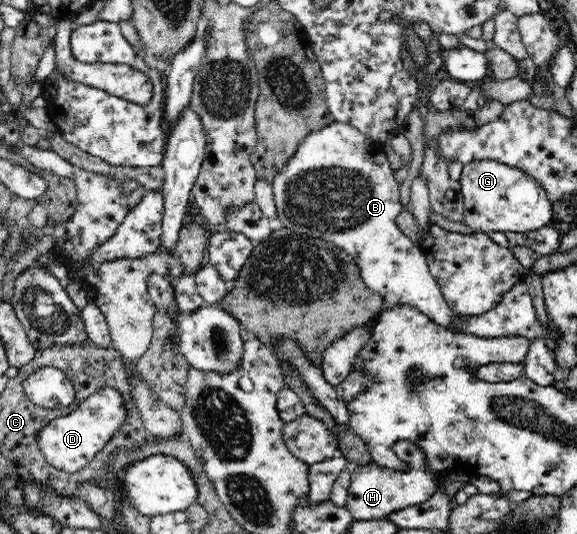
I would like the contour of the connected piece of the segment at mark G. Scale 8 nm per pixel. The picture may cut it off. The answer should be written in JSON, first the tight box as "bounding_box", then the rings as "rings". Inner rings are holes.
{"bounding_box":[459,161,553,233],"rings":[[[474,161],[463,166],[459,179],[465,215],[463,223],[474,233],[524,233],[553,226],[552,204],[545,189],[526,172],[498,161]]]}

